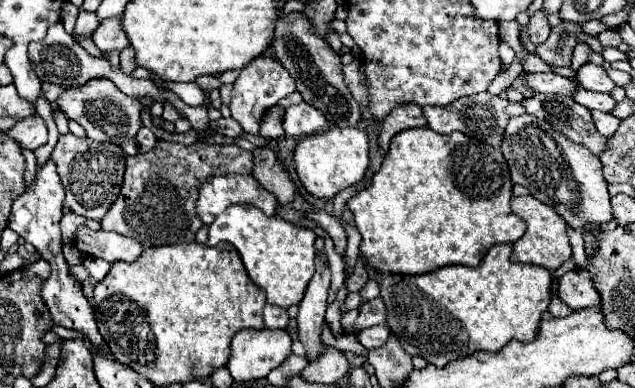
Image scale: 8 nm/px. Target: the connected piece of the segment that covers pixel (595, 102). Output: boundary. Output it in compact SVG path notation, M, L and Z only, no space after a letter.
M571 77L571 81L575 81L575 93L573 93L573 99L587 107L587 109L599 109L599 111L611 111L615 107L615 99L607 93L595 93L595 91L587 91L585 87L577 87L577 79Z

